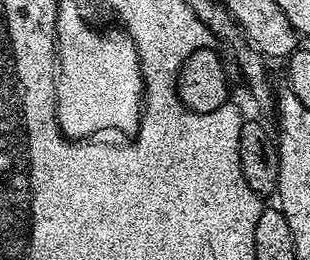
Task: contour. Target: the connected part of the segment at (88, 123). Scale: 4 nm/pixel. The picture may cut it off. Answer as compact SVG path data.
M95 29L95 42L91 50L75 50L75 58L67 54L57 64L61 75L61 125L64 135L71 140L87 140L90 134L99 134L102 130L131 130L137 126L137 116L143 113L143 73L137 65L135 45L129 41L126 33L106 34Z

